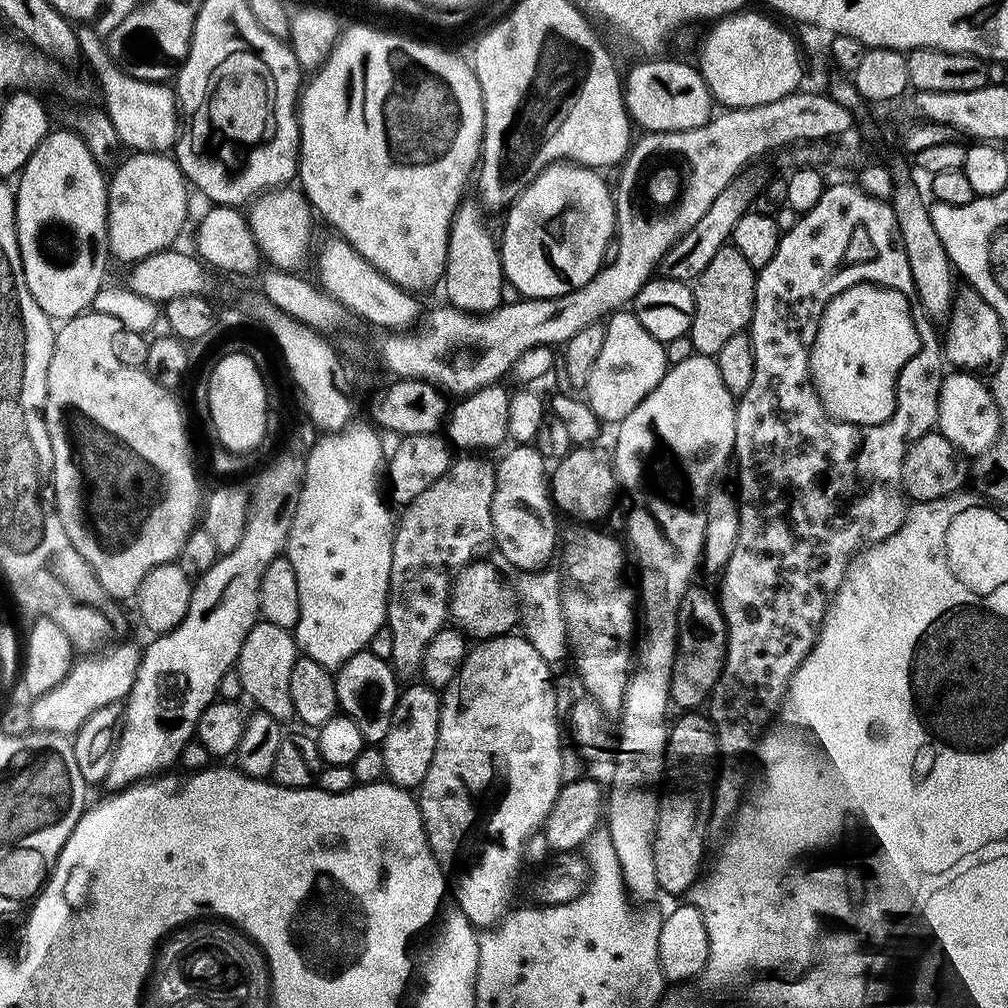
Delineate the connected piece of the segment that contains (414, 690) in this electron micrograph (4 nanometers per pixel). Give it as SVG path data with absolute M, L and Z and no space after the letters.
M423 682L412 684L408 689L401 691L396 697L396 705L393 708L392 719L394 723L386 734L386 738L379 745L384 763L384 775L391 783L400 788L409 790L419 789L420 783L426 778L426 770L430 770L430 762L434 758L434 750L438 742L438 722L440 721L440 697L441 693Z

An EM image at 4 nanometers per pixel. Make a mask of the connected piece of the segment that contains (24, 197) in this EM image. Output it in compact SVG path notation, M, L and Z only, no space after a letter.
M71 130L59 131L49 131L46 139L38 146L38 150L34 150L34 154L30 154L26 166L18 174L20 185L17 183L14 191L16 193L16 237L18 238L26 286L30 290L34 302L38 302L38 306L42 306L42 310L47 316L51 316L53 321L63 322L69 320L71 316L80 315L91 305L88 303L99 294L100 287L104 284L104 271L108 268L110 253L108 251L108 180L106 173L96 165L86 142L82 142L82 138L77 132Z

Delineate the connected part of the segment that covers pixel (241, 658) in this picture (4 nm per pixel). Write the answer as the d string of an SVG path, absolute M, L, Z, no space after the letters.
M261 618L246 634L246 642L242 642L242 650L236 659L234 670L238 674L238 678L242 678L244 696L247 699L252 699L259 711L270 714L274 719L281 722L287 722L288 719L291 721L294 716L294 702L290 702L290 670L294 670L297 655L295 635L289 629L274 626L274 622Z

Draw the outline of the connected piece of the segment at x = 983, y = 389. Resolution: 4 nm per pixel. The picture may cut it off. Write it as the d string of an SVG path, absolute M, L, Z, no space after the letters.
M956 370L945 375L941 382L940 397L938 398L938 412L936 423L938 431L952 443L959 452L963 452L969 458L979 458L992 447L996 435L1000 433L1000 415L996 409L996 403L992 397L991 387L979 380L979 375L969 374L964 370Z

